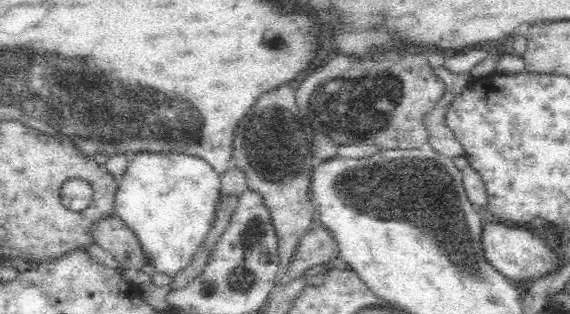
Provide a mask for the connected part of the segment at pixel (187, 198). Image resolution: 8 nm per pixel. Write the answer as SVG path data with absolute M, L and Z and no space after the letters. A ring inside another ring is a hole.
M175 150L138 151L130 154L126 172L119 181L115 195L116 217L120 218L138 236L144 248L146 261L156 271L175 275L184 269L196 253L202 237L208 233L220 193L220 176L204 159Z

